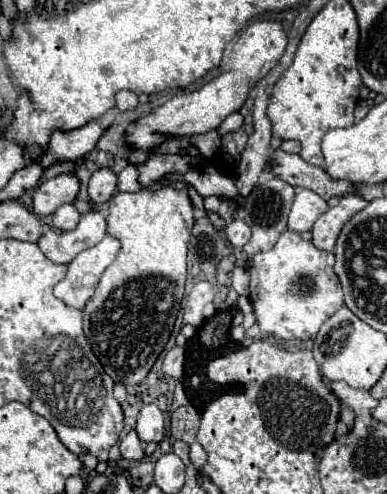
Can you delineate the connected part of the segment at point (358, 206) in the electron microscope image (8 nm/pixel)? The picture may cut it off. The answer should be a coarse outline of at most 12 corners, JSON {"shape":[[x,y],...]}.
{"shape":[[344,196],[312,228],[312,244],[332,252],[342,226],[368,202]]}

